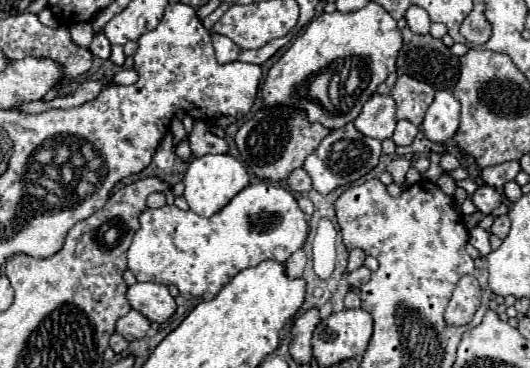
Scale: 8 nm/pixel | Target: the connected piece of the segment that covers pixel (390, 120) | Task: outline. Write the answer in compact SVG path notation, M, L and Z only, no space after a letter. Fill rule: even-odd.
M376 92L364 104L362 114L354 120L354 126L364 136L386 140L386 138L392 138L394 128L396 128L396 116L394 114L396 114L394 98Z

